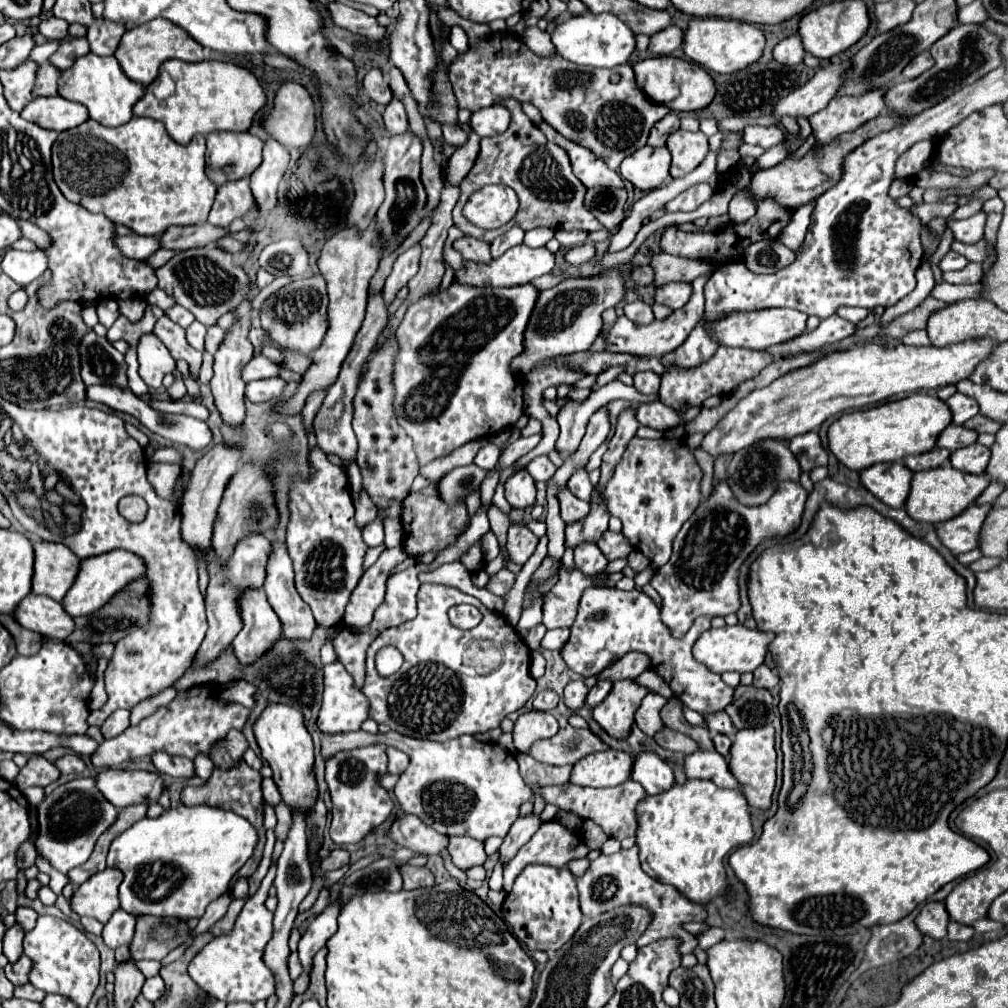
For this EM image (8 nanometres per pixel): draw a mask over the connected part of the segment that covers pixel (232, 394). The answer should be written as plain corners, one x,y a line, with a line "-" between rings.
251,301
247,303
241,303
241,307
237,307
233,311
235,315
241,317
239,323
235,323
227,335
225,335
225,341
221,343
219,351
215,353
215,375
211,379
211,391
213,391
213,397
215,397
215,407
217,411
221,413
221,419
225,425
229,427
239,427
243,421
245,421
245,383
241,379
241,369
251,361
253,357
253,345
249,343
247,339
247,331
249,331
249,319
251,319

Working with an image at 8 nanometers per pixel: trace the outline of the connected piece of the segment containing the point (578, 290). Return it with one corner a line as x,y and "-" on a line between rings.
629,265
605,271
595,279
565,279
559,285
541,291
533,307
533,315
529,317
529,327
525,329
525,353
513,359
513,365
533,365
543,359
587,351
603,327
601,313
609,307
615,307
623,299
623,279
627,271

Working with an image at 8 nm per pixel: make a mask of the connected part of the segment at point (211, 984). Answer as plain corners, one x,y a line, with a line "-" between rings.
271,861
271,867
261,881
259,891
243,905
239,917
235,919
233,929
227,935
213,937
189,963
189,975
202,989
219,1001
231,1003
231,1001
247,1001
255,1003
259,999
267,999
275,993
275,979
273,973
263,963
263,949
269,937
273,935
273,913
267,911
265,899
269,893
269,887
275,879
275,863

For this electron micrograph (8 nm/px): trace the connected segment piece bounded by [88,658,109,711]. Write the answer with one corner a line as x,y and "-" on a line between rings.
101,658
98,660
96,672
97,680
88,701
88,707
91,711
100,709
107,701
107,693
105,691
104,684
104,672
107,668
108,661
109,660
105,658

